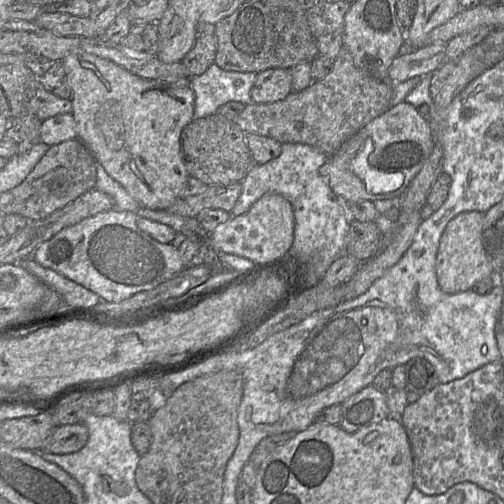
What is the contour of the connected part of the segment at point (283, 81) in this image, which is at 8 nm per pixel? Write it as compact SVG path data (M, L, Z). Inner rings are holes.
M272 68L257 74L250 91L255 104L274 103L286 98L292 92L292 74L290 69Z

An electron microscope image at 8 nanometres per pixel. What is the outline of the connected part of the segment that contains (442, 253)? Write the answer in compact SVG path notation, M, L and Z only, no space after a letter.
M478 211L461 212L448 222L441 235L435 269L438 285L446 294L471 290L476 283L493 275L493 266L482 242L484 214Z

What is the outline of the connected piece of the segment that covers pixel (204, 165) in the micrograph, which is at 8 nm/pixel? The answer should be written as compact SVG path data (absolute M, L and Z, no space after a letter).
M217 113L193 119L183 128L180 152L189 176L208 186L240 183L255 164L245 140L245 133L234 122Z

